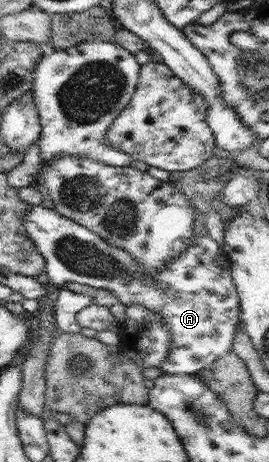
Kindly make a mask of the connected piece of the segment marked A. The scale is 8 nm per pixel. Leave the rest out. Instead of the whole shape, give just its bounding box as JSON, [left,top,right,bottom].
[22,206,243,375]

